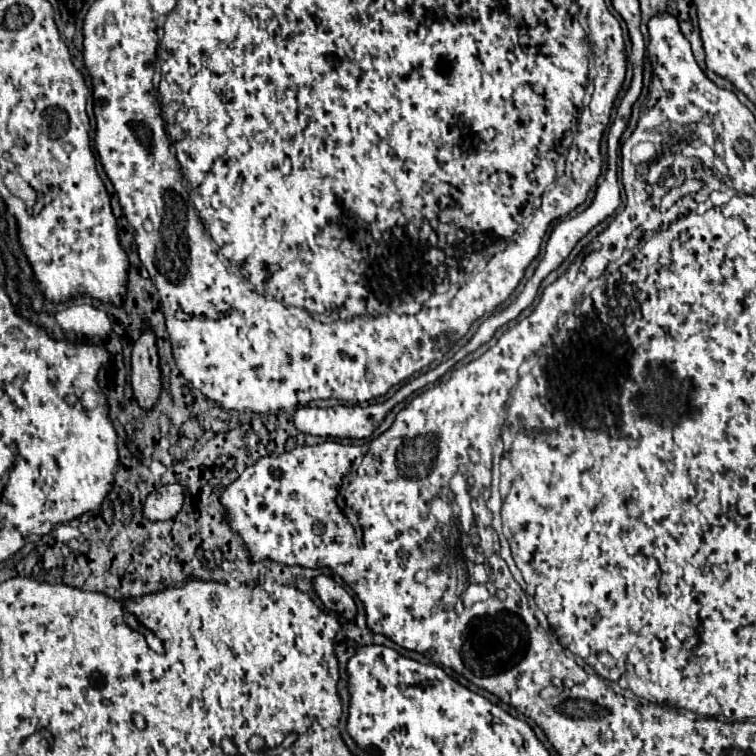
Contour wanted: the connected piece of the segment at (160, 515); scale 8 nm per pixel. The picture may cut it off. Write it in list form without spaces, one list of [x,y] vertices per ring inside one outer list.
[[[174,483],[174,485],[162,485],[154,489],[148,499],[144,501],[144,517],[148,521],[164,521],[172,519],[184,503],[184,487]]]

